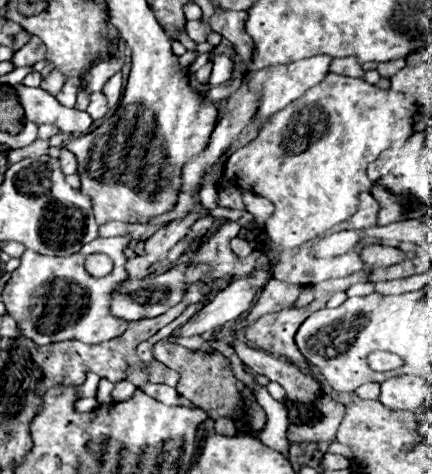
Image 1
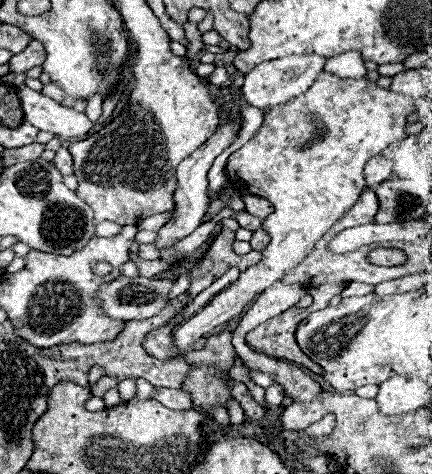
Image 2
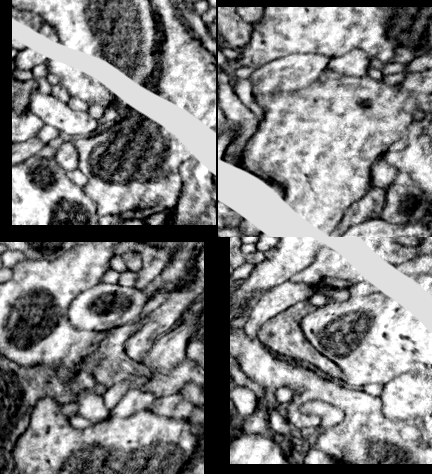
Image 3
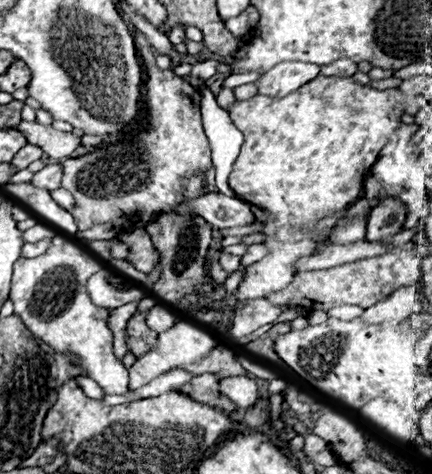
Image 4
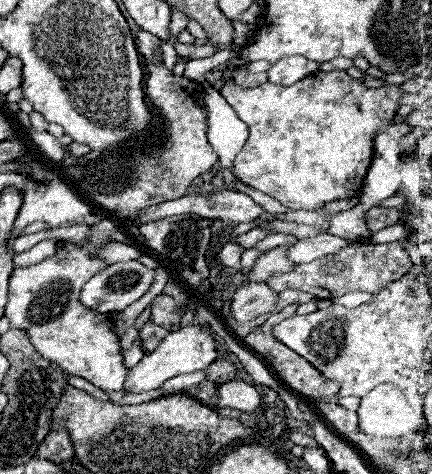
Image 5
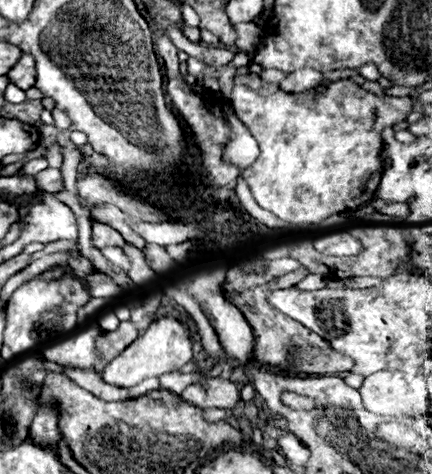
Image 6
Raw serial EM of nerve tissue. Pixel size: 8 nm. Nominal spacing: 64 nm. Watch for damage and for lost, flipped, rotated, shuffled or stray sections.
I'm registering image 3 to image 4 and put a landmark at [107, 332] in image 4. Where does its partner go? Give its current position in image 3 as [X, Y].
[81, 356]

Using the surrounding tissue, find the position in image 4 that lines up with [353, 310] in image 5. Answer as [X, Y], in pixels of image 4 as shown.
[346, 326]

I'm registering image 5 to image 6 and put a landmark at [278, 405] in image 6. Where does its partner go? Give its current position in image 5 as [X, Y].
[297, 411]

